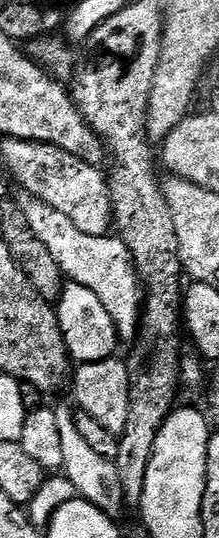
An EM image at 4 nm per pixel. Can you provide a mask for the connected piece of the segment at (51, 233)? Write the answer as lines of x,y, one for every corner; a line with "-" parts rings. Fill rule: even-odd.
23,196
20,207
24,211
24,219
28,219
28,227
36,231
36,239
52,251
52,259
62,268
63,274
71,282
88,288
99,296
100,302
108,309
118,336
123,342
137,338
140,333
142,320
142,307
144,304
144,290
142,282
138,280
138,268
134,265
132,255
128,247
117,235
97,237
96,235
84,235
68,215
60,215
48,203
44,203
39,197

